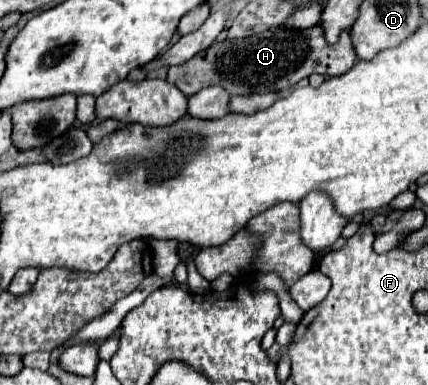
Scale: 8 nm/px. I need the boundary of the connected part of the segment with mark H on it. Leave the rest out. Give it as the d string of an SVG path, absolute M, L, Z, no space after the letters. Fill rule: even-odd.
M321 25L311 29L287 29L281 27L277 31L267 33L253 33L245 39L223 39L211 45L209 49L197 53L191 61L183 65L169 67L167 81L175 85L183 95L191 97L203 87L219 85L229 95L253 95L253 93L281 93L283 89L291 89L301 79L309 77L311 73L321 75L341 75L353 67L357 61L349 31L339 35L335 45L329 45L325 39L325 31ZM211 67L213 67L213 81L211 81Z

